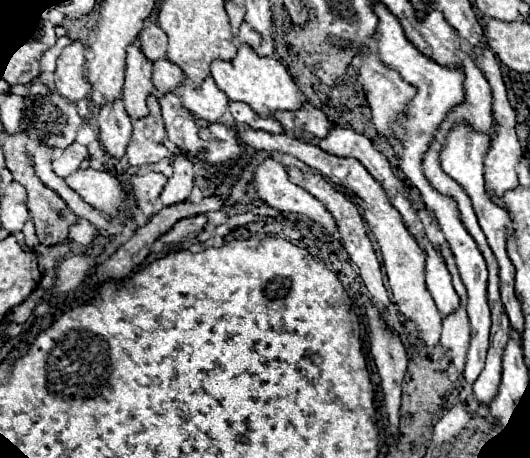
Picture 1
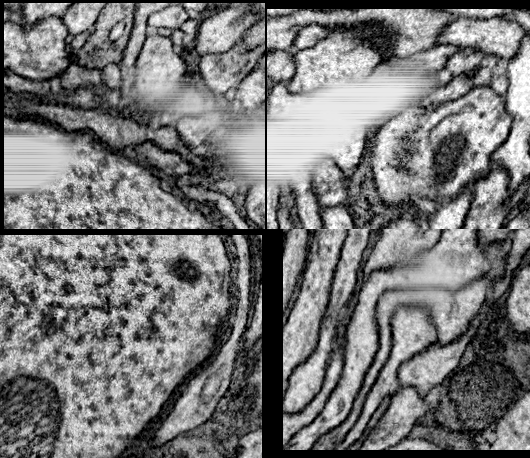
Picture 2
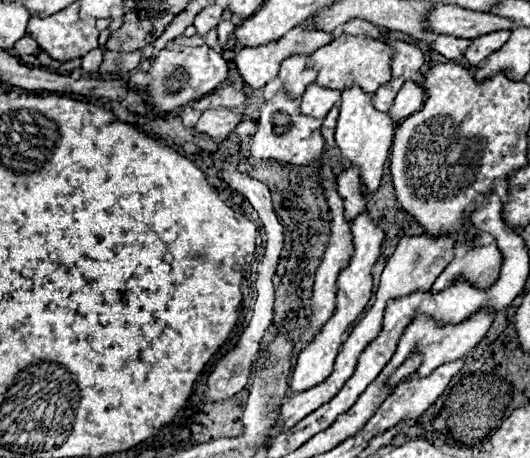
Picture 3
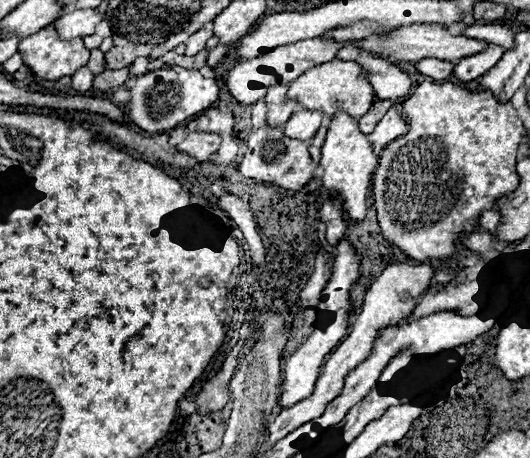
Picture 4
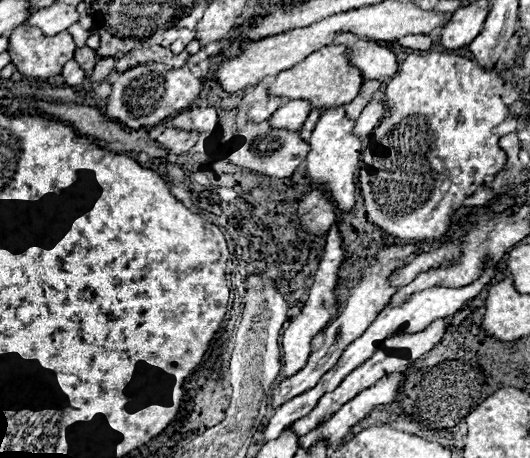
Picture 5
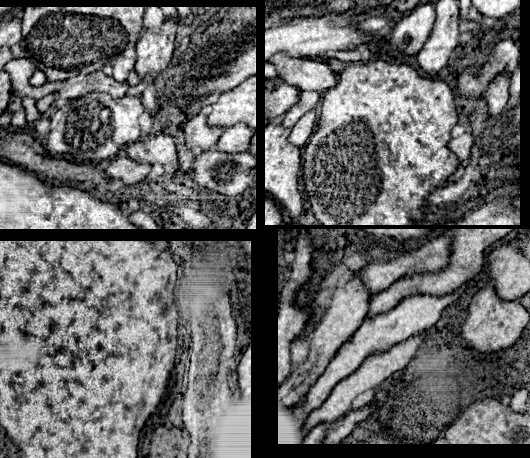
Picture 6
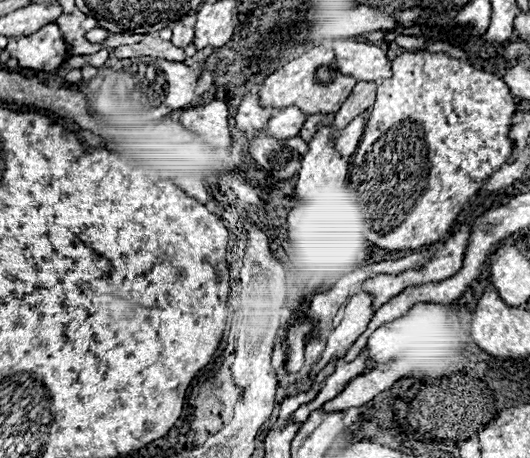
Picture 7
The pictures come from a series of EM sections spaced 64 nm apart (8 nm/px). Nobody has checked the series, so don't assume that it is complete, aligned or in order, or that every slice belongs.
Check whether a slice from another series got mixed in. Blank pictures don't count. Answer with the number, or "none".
none

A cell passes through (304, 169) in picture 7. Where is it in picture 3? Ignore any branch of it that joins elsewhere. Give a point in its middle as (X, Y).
(365, 135)

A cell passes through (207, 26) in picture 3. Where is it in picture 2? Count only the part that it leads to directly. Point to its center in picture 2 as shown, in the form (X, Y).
(172, 16)

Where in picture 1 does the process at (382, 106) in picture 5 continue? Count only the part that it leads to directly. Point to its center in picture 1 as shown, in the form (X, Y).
(259, 15)

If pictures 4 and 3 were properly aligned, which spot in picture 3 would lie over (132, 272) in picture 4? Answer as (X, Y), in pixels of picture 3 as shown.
(148, 253)

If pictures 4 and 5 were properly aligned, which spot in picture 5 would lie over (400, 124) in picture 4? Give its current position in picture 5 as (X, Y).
(388, 104)

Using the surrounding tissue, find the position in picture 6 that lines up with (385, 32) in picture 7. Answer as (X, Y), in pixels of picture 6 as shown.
(327, 48)

